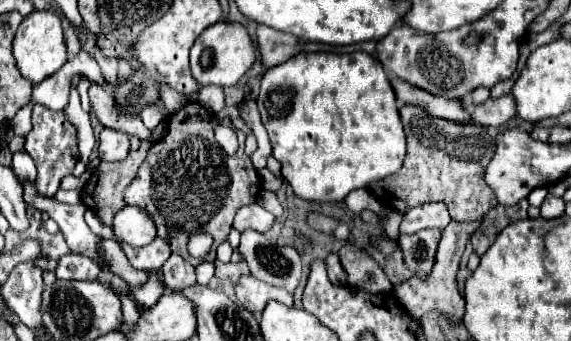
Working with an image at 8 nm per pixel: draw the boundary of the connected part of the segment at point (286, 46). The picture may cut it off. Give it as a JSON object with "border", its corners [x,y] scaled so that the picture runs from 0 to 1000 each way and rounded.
{"border":[[[450,73],[450,120],[454,120],[450,144],[457,155],[457,185],[464,202],[492,191],[527,150],[527,120],[520,109],[485,97],[485,85],[464,73]]]}

